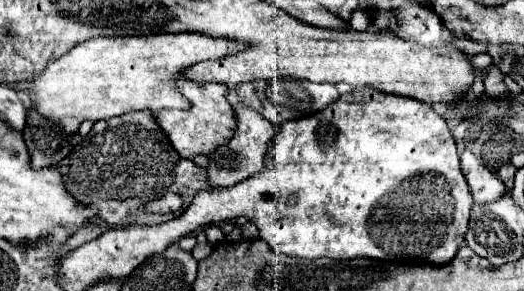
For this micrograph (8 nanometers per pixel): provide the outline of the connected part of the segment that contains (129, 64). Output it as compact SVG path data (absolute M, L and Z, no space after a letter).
M161 33L161 35L89 39L81 45L75 45L75 49L69 49L69 53L61 57L53 57L53 61L49 61L49 65L45 65L41 73L29 79L31 109L37 109L37 113L49 117L49 121L57 121L67 133L75 133L85 119L99 121L137 109L149 109L149 111L187 109L189 101L175 91L175 81L181 77L181 73L193 63L233 55L239 49L241 45L237 41L213 39L201 33L175 33L175 35Z

